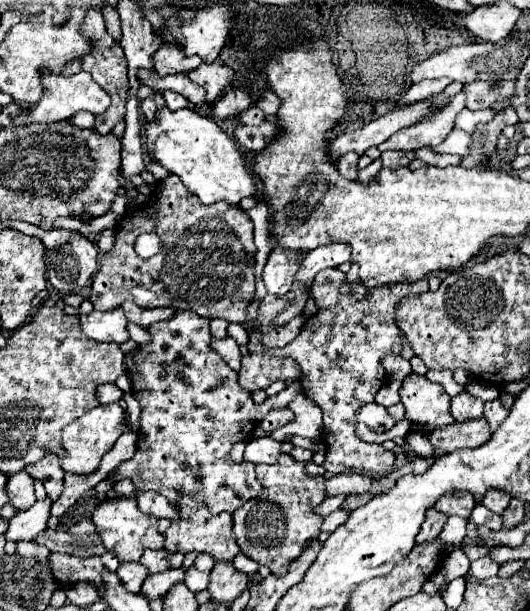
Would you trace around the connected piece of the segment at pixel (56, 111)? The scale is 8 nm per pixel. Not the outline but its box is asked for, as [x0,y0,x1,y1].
[19,71,111,123]

